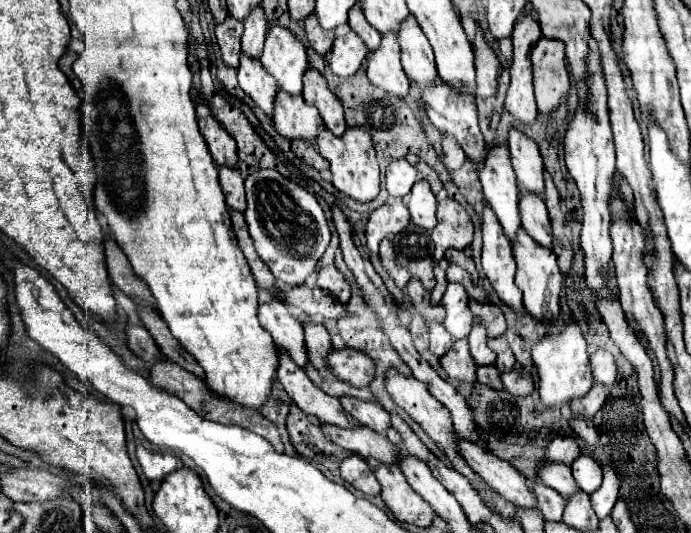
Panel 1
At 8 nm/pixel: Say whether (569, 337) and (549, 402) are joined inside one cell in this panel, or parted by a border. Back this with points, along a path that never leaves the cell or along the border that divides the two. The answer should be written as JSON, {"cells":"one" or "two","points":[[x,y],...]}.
{"cells":"one","points":[[568,371]]}

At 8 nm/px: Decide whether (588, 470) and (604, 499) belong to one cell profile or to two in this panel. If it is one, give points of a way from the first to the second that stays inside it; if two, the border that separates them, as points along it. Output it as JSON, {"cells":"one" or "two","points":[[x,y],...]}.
{"cells":"two","points":[[590,495],[596,492],[596,490],[600,488],[600,486],[602,485],[602,467]]}

